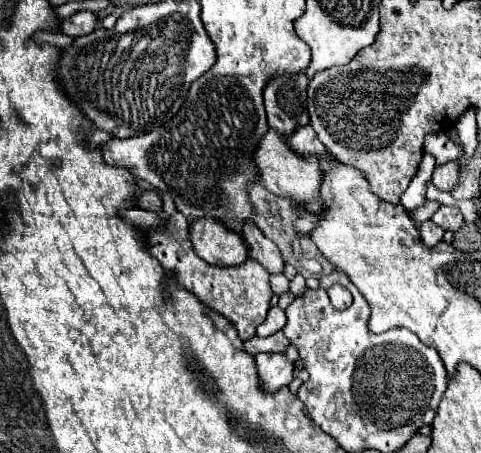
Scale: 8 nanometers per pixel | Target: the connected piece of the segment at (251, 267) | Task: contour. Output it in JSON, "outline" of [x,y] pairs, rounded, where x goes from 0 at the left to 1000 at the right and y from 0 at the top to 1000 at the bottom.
{"outline":[[[368,464],[356,481],[339,490],[339,499],[314,503],[297,517],[306,556],[331,574],[331,583],[364,631],[397,645],[422,675],[455,689],[476,711],[484,711],[501,751],[526,746],[534,720],[551,706],[559,689],[559,662],[568,653],[559,631],[559,600],[530,574],[514,574],[501,587],[443,587],[418,574],[405,561],[401,539],[393,534],[389,503],[393,486]]]}

